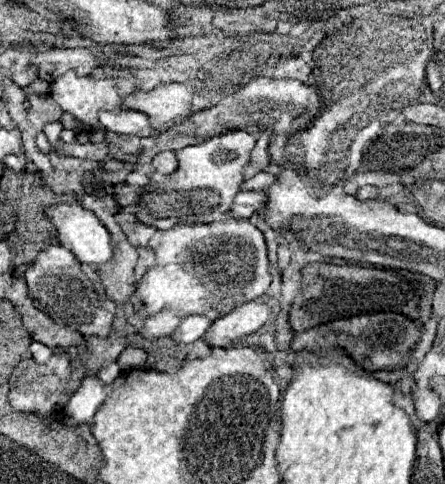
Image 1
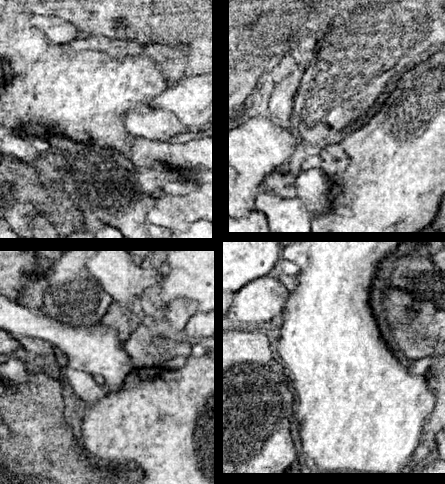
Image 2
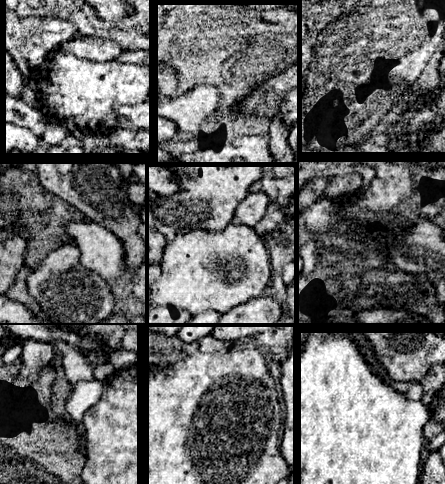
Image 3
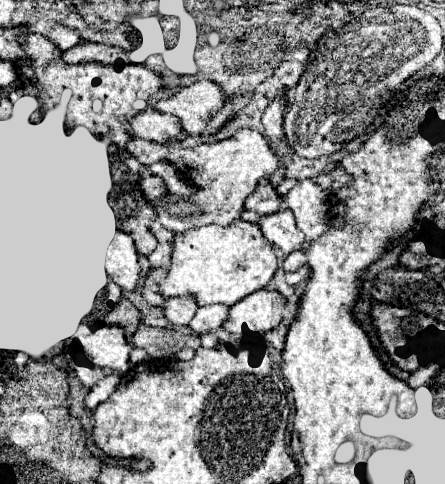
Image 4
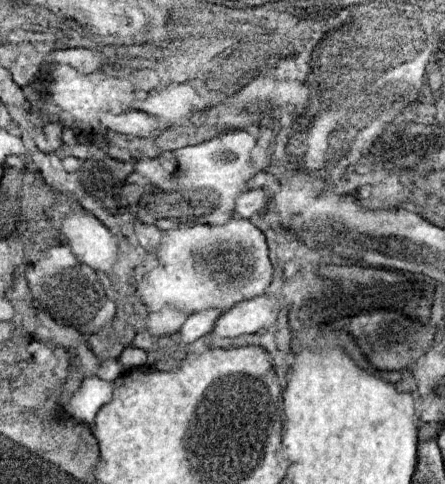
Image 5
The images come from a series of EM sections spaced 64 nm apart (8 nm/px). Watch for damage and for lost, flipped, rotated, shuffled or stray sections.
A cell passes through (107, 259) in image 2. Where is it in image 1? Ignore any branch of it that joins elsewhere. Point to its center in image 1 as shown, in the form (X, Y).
(78, 229)

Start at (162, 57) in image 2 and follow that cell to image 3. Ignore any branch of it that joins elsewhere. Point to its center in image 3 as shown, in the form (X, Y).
(164, 77)

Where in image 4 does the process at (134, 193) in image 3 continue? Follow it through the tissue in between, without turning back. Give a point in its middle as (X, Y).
(154, 189)

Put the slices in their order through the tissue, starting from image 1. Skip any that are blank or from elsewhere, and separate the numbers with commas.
1, 5, 3, 4, 2

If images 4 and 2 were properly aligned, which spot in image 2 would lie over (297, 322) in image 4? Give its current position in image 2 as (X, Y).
(296, 311)

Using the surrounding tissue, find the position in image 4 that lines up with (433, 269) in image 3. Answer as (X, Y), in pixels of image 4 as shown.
(431, 269)

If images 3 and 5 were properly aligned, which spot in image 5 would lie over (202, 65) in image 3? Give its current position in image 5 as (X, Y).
(193, 61)

